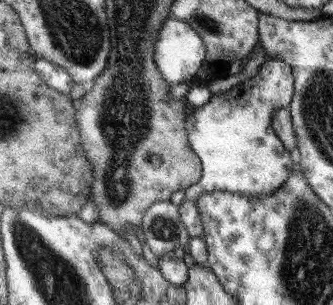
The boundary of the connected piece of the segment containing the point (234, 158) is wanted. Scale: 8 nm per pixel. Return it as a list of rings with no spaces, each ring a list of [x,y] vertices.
[[[282,58],[263,63],[257,75],[238,84],[235,89],[211,95],[207,104],[191,108],[187,116],[190,144],[202,162],[202,178],[185,189],[179,216],[191,237],[205,235],[197,202],[203,193],[235,192],[264,196],[281,188],[290,178],[294,162],[290,151],[271,126],[274,112],[288,108],[294,95],[292,68]]]

